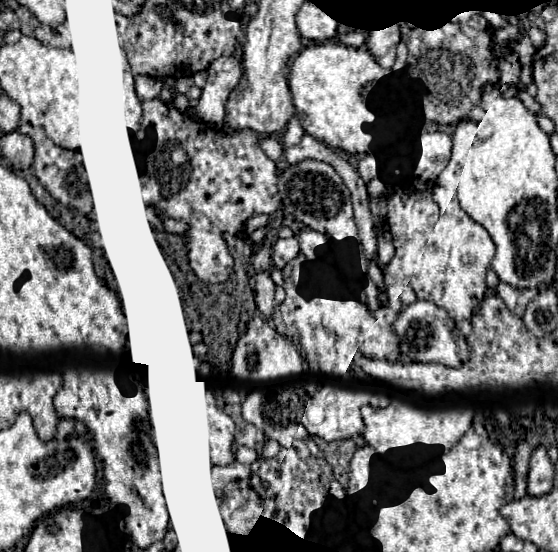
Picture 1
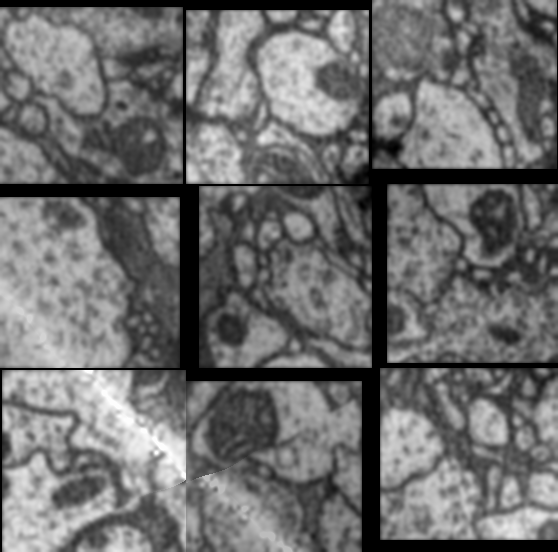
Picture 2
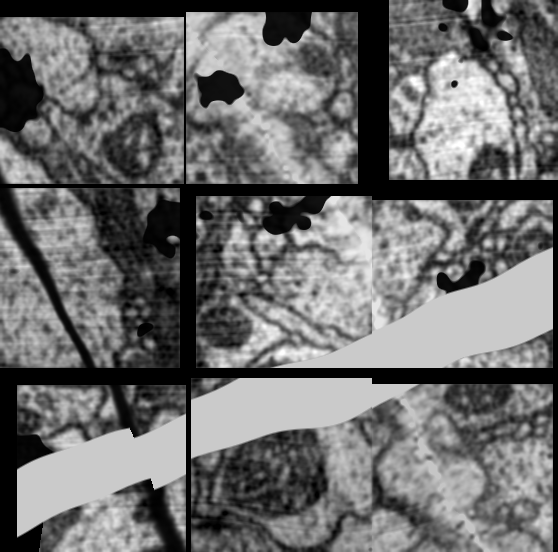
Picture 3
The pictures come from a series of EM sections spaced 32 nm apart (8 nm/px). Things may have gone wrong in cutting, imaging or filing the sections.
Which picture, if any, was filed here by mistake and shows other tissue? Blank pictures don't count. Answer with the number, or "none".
none

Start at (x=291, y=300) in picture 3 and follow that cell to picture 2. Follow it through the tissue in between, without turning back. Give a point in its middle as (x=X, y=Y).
(x=322, y=299)

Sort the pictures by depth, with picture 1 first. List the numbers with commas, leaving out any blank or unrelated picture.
1, 2, 3

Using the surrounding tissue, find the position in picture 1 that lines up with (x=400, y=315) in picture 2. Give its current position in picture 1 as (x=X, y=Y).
(x=426, y=333)

